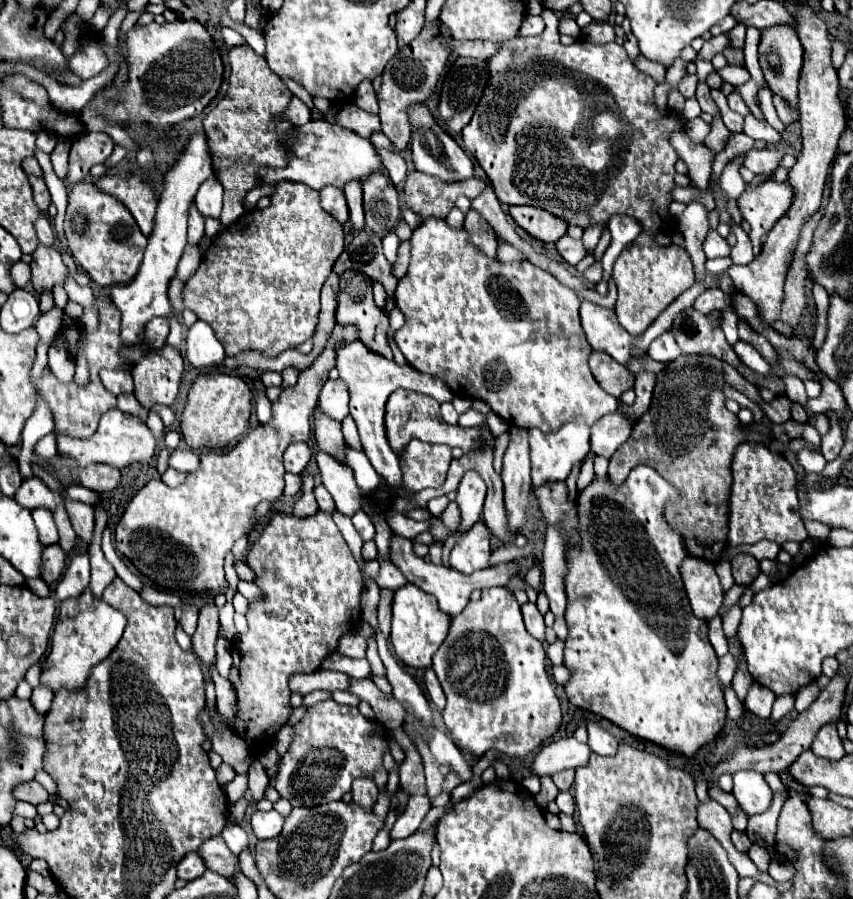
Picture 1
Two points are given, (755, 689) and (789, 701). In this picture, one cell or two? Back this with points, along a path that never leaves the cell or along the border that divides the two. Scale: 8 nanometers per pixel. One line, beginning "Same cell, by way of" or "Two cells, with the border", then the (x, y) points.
Two cells, with the border (770, 718), (772, 707), (777, 697)

